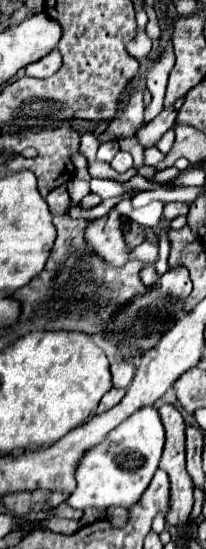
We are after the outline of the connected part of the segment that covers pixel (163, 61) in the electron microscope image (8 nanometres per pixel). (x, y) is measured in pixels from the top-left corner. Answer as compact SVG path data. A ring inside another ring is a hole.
M168 42L162 50L162 54L158 56L158 60L154 62L154 66L148 70L148 76L146 76L146 88L152 92L152 102L146 106L144 110L144 122L142 122L142 128L154 120L162 106L164 106L164 94L166 94L166 82L168 82L168 74L174 66L174 52L172 52L172 44Z

